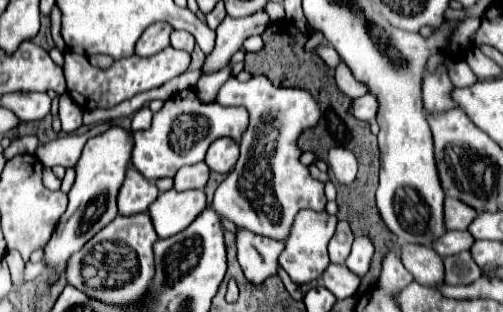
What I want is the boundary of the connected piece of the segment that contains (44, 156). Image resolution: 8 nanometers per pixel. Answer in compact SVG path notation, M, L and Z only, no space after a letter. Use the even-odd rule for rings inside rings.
M109 123L97 124L87 133L81 134L81 136L79 134L67 134L63 138L55 138L49 144L41 144L35 154L39 156L39 160L45 166L55 166L55 164L61 164L65 168L75 166L79 156L81 156L81 150L83 150L83 144L87 142L87 138L101 134L111 126L113 125Z

